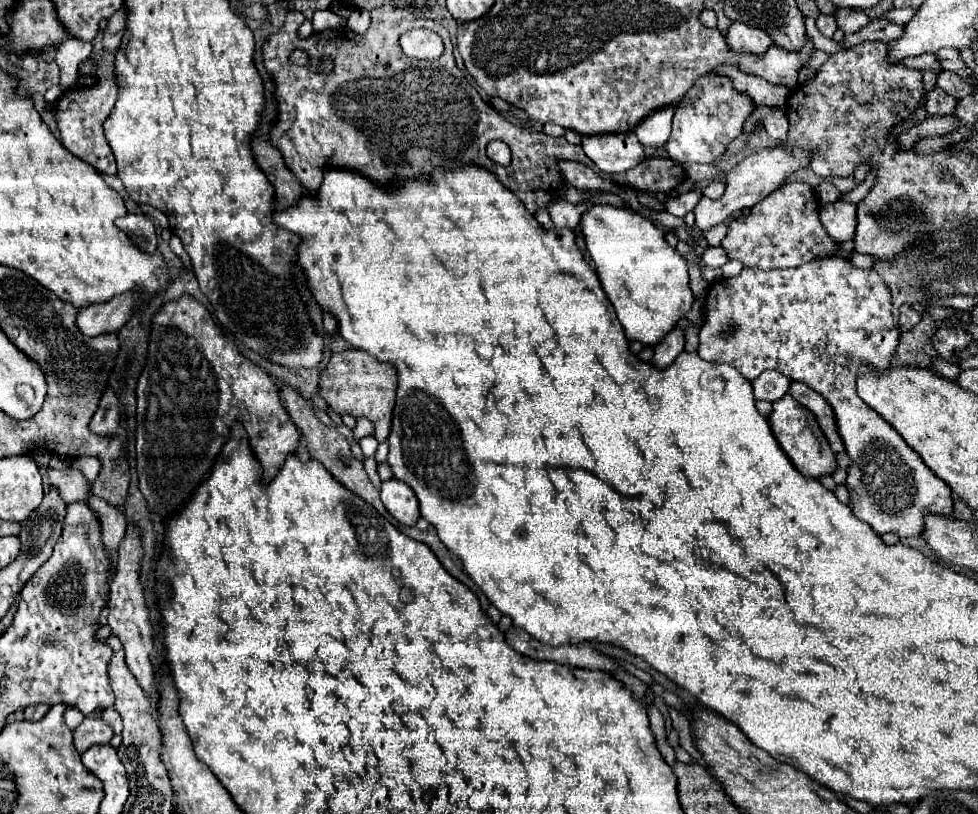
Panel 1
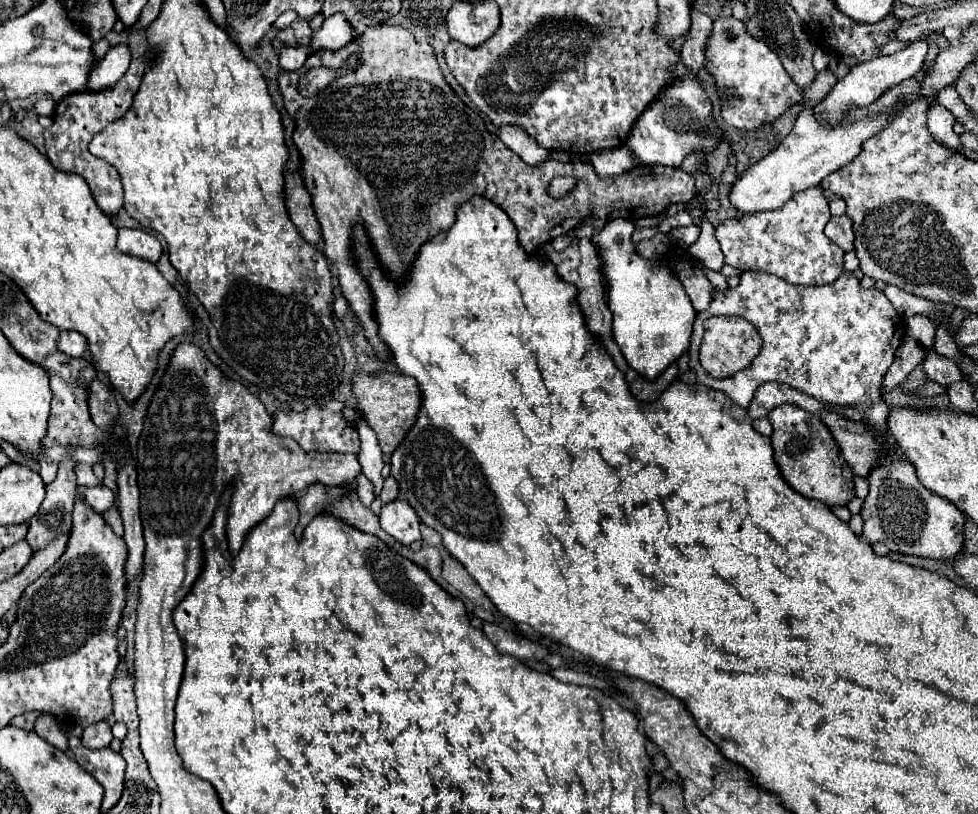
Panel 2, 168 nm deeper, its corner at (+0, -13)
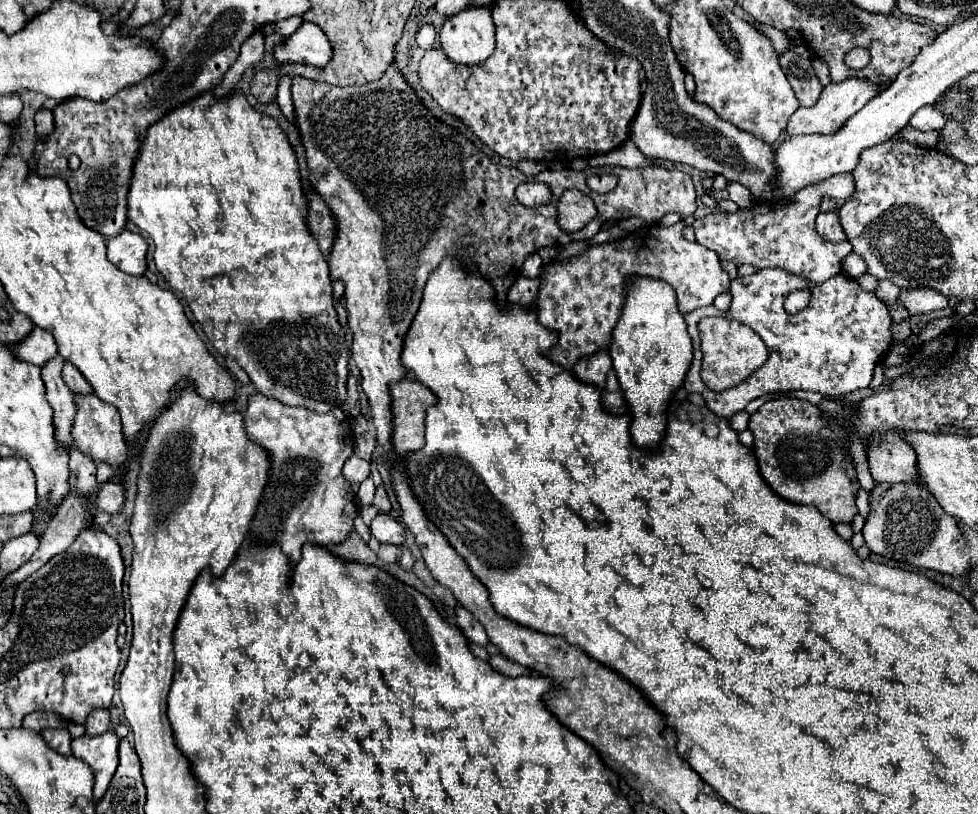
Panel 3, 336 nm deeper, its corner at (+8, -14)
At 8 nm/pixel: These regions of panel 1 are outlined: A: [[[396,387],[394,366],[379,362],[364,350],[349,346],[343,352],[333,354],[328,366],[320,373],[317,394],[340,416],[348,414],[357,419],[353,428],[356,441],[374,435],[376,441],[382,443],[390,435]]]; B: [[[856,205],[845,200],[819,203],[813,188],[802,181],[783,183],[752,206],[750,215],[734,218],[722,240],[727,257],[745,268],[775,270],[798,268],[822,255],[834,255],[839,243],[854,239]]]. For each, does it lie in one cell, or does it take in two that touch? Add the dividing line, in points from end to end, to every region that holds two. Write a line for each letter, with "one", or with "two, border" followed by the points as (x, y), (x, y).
A: two, border (356, 418), (365, 417), (371, 423), (374, 434)
B: two, border (819, 203), (819, 222), (823, 229), (838, 243)

